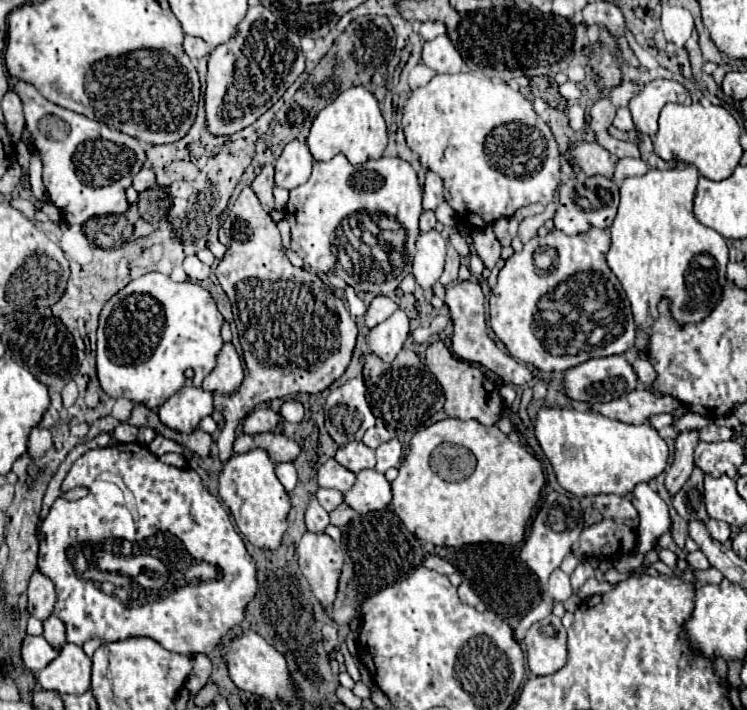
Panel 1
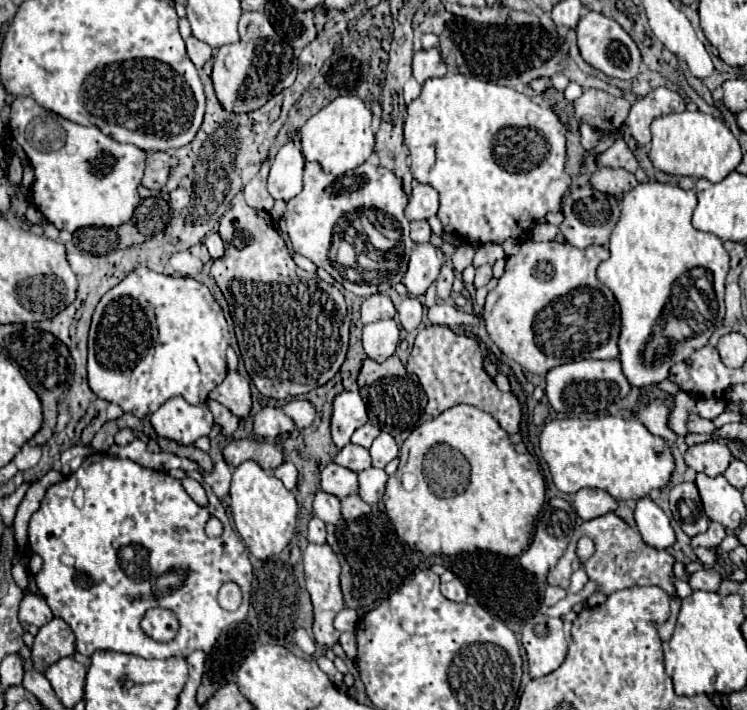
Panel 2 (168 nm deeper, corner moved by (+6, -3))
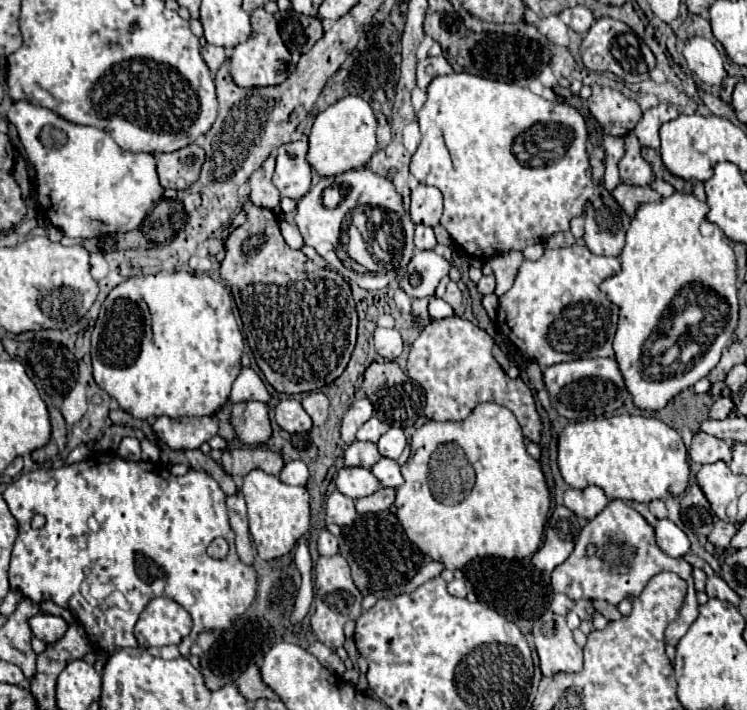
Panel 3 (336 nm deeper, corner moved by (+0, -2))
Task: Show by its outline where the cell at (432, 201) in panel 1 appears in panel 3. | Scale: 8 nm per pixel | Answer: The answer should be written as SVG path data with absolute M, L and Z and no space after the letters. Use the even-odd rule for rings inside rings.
M418 185L412 191L412 203L410 203L410 215L414 223L422 225L438 225L442 215L442 193L436 187Z

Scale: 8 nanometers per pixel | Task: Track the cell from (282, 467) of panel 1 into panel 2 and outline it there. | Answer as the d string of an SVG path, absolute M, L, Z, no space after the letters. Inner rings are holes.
M292 462L280 464L280 466L274 470L274 476L276 476L278 480L282 480L288 490L294 490L294 486L296 486L296 482L298 482L298 470L296 470L296 466L294 466Z

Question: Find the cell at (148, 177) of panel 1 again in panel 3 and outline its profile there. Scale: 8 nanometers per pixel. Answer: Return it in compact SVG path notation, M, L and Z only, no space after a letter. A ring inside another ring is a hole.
M196 143L172 153L156 155L156 167L160 175L160 185L170 189L186 189L198 179L198 169L202 167L204 151Z

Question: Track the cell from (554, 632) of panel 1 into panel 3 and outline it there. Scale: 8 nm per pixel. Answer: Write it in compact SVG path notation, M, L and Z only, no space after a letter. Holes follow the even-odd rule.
M546 611L534 623L532 635L544 675L556 675L560 671L574 673L582 669L582 649L572 639L572 631L562 615Z

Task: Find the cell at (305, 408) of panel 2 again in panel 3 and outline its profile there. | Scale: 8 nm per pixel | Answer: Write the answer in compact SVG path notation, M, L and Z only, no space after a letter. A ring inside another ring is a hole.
M324 393L304 395L300 403L302 403L304 411L310 415L310 419L312 419L312 423L316 427L326 423L326 417L328 417L328 397Z

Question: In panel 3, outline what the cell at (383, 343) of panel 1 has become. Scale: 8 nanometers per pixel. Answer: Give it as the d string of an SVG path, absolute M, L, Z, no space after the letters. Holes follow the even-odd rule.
M376 327L374 331L374 347L376 353L384 359L396 359L402 353L402 337L398 329L384 329Z

